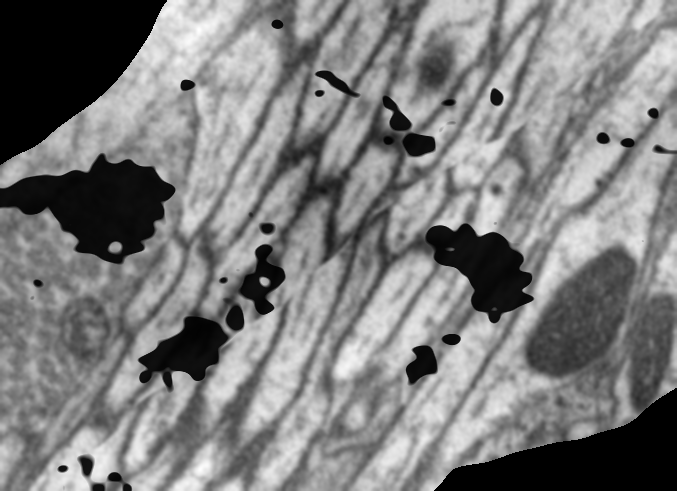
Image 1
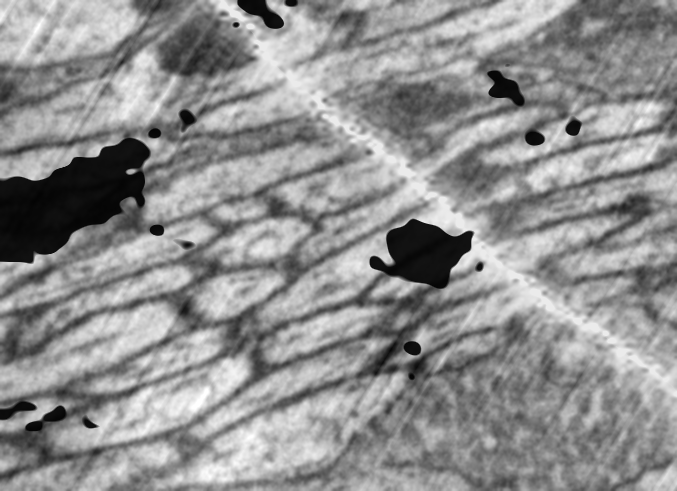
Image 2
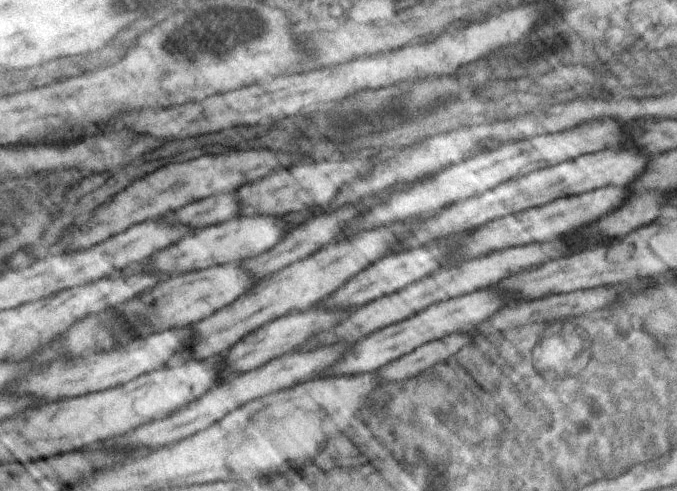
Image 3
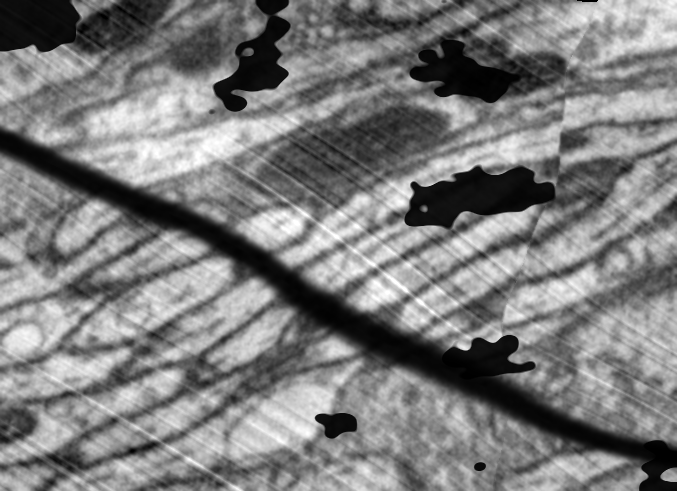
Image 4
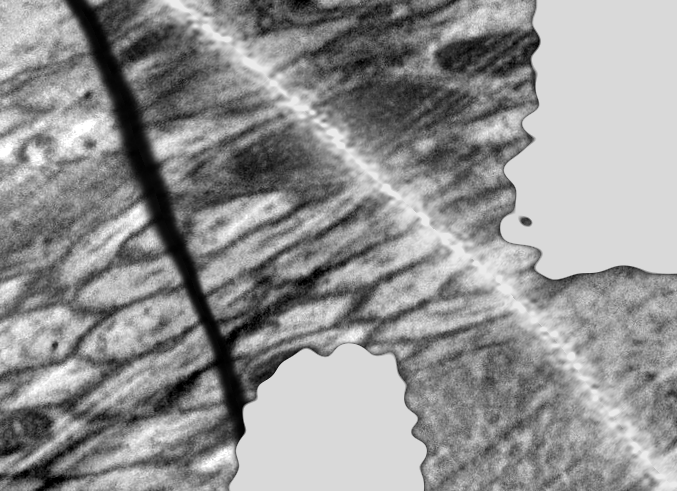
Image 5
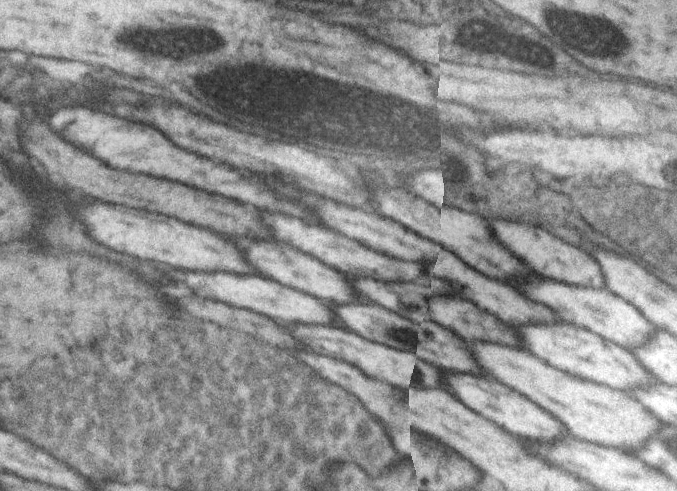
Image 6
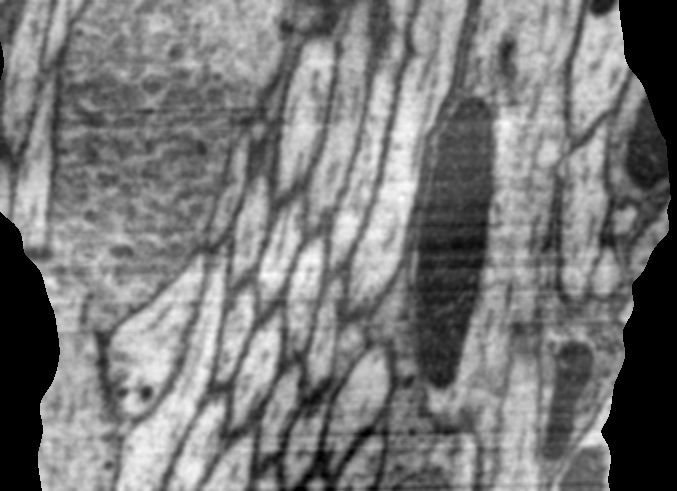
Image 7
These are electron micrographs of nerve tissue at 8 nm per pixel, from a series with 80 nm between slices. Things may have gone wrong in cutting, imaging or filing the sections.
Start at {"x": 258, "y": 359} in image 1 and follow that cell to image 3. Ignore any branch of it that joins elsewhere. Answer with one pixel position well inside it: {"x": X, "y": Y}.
{"x": 392, "y": 273}

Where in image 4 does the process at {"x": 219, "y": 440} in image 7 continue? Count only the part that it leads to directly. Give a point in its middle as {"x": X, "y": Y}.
{"x": 260, "y": 337}

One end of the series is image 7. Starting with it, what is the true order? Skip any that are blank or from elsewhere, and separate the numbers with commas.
7, 6, 5, 4, 3, 2, 1

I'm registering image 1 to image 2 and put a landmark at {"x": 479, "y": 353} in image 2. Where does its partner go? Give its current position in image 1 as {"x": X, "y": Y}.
{"x": 157, "y": 267}

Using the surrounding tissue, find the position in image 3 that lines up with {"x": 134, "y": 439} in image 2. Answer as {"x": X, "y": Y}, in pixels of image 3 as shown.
{"x": 126, "y": 432}

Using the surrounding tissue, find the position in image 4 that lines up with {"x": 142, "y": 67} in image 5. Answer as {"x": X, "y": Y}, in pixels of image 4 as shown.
{"x": 149, "y": 75}

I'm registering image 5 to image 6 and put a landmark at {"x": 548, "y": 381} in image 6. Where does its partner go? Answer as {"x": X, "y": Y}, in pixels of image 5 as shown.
{"x": 157, "y": 362}

